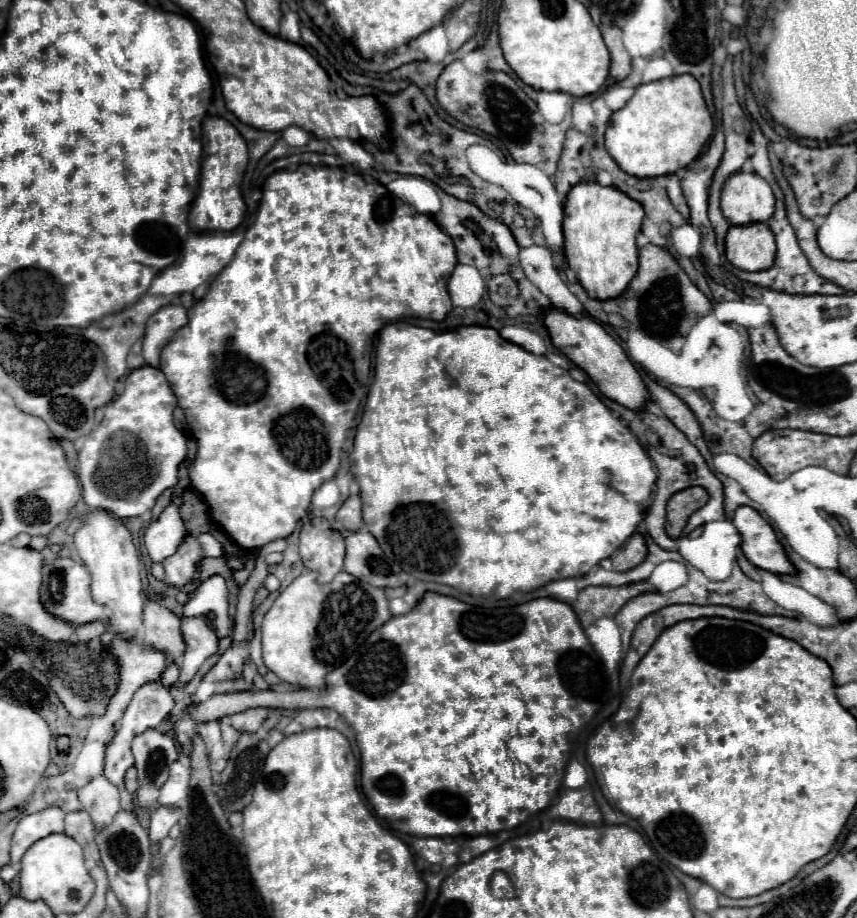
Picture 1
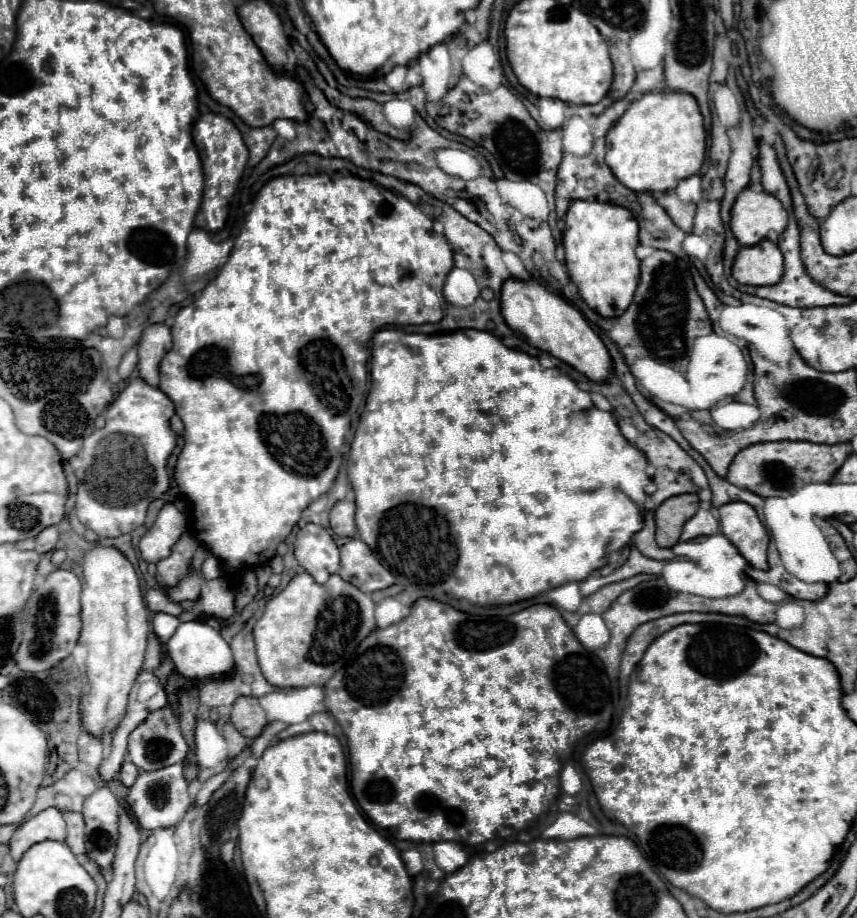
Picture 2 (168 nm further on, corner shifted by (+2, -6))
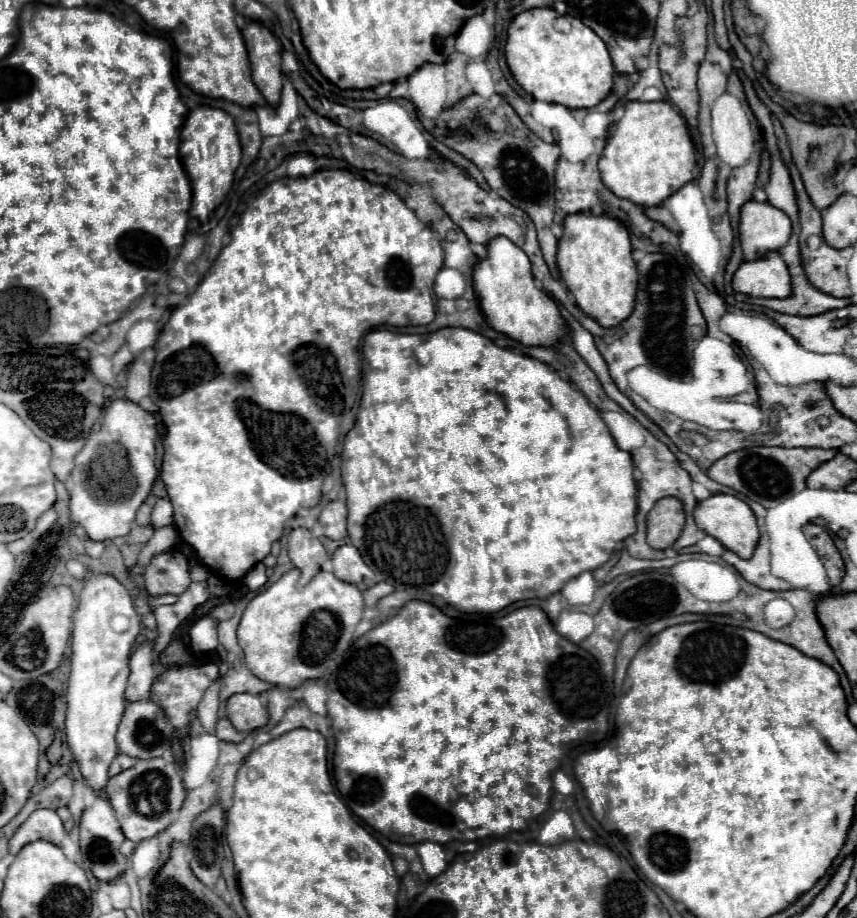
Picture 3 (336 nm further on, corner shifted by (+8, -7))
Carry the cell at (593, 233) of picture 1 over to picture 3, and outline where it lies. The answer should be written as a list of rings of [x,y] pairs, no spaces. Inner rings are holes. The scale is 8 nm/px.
[[[589,212],[569,214],[563,224],[563,238],[559,240],[559,252],[557,252],[557,268],[561,274],[561,280],[571,290],[571,294],[577,300],[577,306],[591,318],[597,320],[599,326],[611,328],[621,324],[629,318],[635,304],[635,292],[637,292],[637,268],[631,258],[631,240],[627,228],[609,218],[609,216],[593,216]]]

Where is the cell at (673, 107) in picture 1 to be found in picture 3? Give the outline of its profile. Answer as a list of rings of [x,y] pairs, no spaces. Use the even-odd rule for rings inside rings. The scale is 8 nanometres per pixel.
[[[627,102],[625,114],[613,124],[611,138],[599,158],[603,184],[619,198],[639,206],[659,206],[693,180],[695,148],[679,112],[667,102]]]

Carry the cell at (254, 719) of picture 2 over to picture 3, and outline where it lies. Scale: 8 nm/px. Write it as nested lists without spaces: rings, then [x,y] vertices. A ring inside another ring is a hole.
[[[233,694],[227,700],[227,718],[233,722],[237,730],[251,732],[267,724],[269,712],[267,712],[267,706],[259,700],[259,696]]]

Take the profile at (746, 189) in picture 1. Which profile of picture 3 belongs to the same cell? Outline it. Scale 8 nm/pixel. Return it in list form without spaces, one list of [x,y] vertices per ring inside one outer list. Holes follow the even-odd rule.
[[[747,202],[741,208],[739,240],[745,260],[759,260],[767,252],[781,250],[791,236],[791,220],[769,202]]]

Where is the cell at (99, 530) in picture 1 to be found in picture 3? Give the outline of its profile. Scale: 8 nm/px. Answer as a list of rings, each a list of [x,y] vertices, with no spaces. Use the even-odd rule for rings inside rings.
[[[93,576],[85,582],[85,588],[79,598],[79,608],[73,616],[73,654],[71,654],[71,676],[67,688],[67,722],[65,734],[67,744],[79,764],[79,770],[91,790],[103,790],[109,780],[109,766],[117,756],[119,748],[115,742],[117,726],[125,712],[125,684],[129,676],[127,658],[137,642],[141,630],[141,618],[133,608],[131,596],[125,586],[121,586],[113,576]]]

